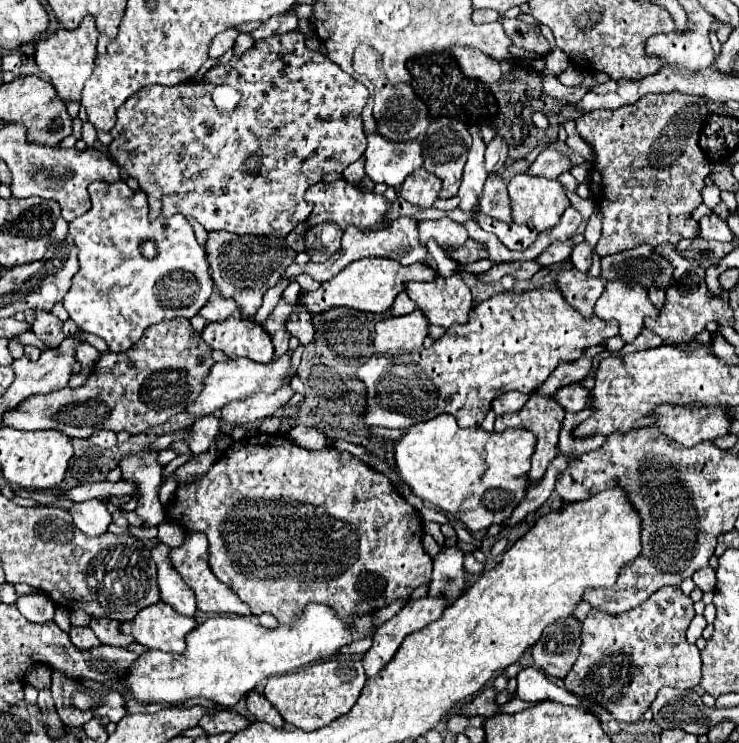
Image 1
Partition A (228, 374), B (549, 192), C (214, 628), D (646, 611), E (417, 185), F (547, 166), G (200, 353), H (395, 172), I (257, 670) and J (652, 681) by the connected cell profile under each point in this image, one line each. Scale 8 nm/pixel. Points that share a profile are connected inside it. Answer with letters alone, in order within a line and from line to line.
A
B
C I
D J
E
F
G
H

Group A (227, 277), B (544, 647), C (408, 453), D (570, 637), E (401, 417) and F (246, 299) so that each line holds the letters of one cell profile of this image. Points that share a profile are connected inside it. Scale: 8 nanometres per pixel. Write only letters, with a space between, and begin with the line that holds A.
A F
B D
C
E

